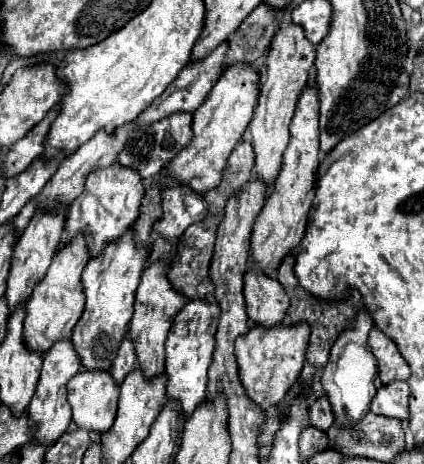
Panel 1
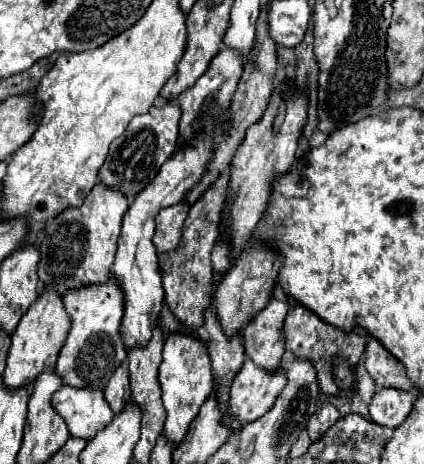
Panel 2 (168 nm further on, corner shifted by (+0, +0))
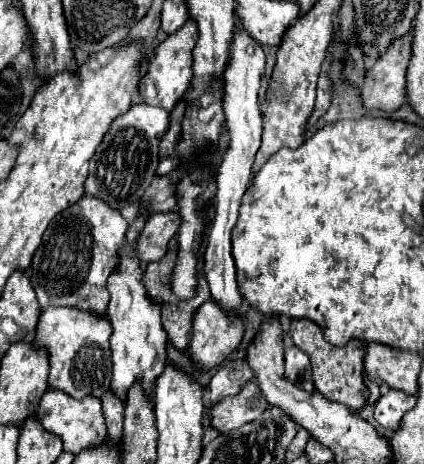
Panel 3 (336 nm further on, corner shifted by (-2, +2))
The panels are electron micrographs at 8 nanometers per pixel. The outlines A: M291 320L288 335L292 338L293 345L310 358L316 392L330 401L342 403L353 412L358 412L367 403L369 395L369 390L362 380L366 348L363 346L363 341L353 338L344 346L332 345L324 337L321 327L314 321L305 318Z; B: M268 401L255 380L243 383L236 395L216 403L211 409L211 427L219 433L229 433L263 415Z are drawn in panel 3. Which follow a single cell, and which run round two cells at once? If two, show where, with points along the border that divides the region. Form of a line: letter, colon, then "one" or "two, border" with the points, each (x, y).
A: one
B: one

